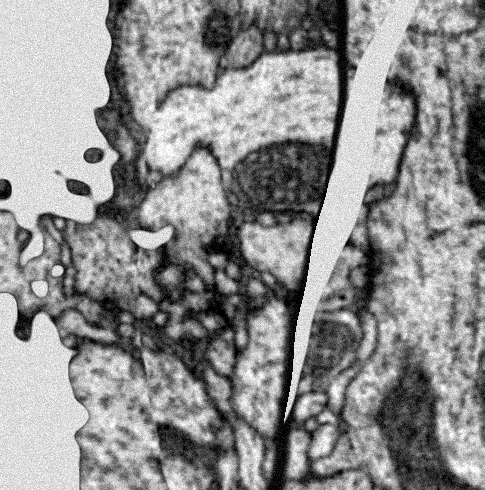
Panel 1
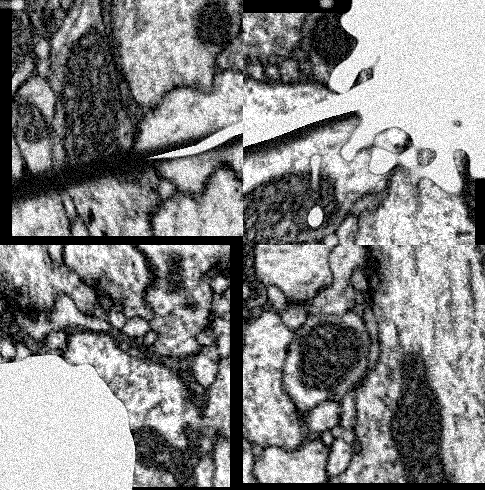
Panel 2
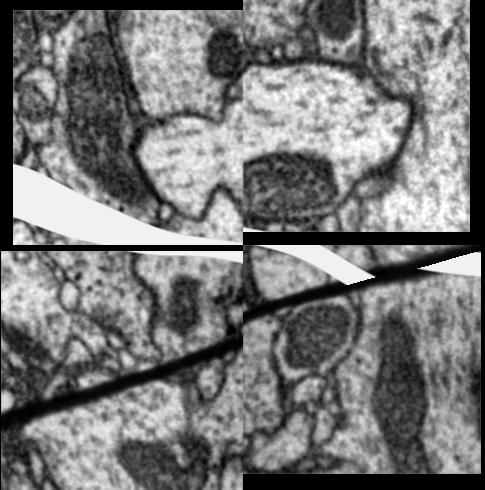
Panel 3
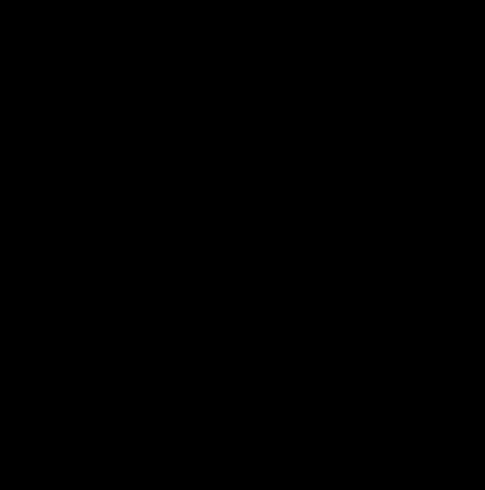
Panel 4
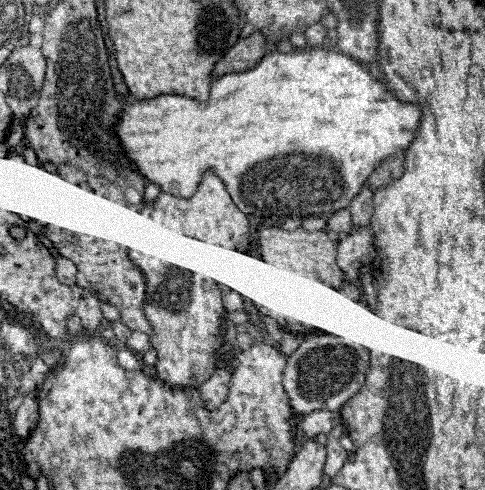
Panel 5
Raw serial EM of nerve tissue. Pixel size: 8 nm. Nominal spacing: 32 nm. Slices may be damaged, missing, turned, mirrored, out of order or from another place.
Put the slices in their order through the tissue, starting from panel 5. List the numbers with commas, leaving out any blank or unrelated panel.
5, 3, 2, 1

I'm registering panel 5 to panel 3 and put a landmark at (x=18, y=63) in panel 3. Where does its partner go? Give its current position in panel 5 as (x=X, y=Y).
(x=8, y=45)

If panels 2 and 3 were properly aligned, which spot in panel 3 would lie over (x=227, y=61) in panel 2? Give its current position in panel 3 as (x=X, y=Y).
(x=238, y=90)

